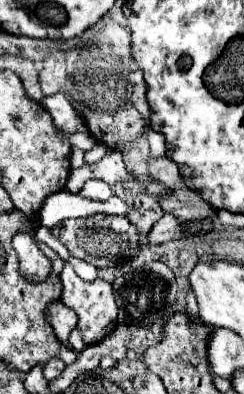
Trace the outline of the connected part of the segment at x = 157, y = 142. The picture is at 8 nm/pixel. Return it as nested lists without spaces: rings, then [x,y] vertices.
[[[148,130],[148,144],[150,144],[150,156],[154,158],[164,158],[166,156],[166,138],[156,132],[156,130]]]

